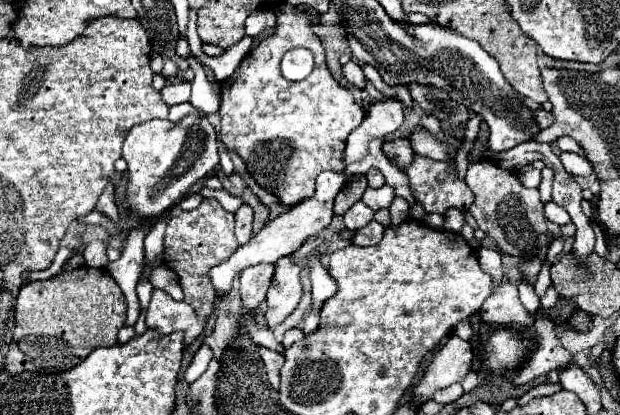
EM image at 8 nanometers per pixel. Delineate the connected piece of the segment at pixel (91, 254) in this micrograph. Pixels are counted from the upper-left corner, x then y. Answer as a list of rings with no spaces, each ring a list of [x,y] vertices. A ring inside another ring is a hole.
[[[99,240],[88,244],[83,251],[86,266],[105,268],[109,262],[106,251],[107,246]]]

